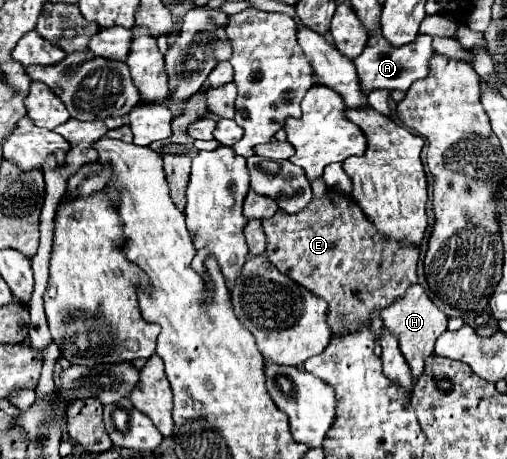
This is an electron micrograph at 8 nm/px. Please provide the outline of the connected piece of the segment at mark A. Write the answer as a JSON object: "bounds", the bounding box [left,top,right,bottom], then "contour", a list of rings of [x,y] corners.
{"bounds":[353,31,435,93],"contour":[[[377,31],[369,39],[367,47],[363,49],[363,53],[353,63],[357,67],[357,75],[361,79],[363,93],[369,93],[371,89],[387,89],[387,91],[399,89],[399,91],[407,91],[413,81],[427,77],[427,73],[429,73],[429,59],[433,55],[435,53],[431,49],[431,39],[427,35],[419,35],[413,43],[409,43],[409,47],[393,47],[389,41],[385,41],[381,31]]]}

